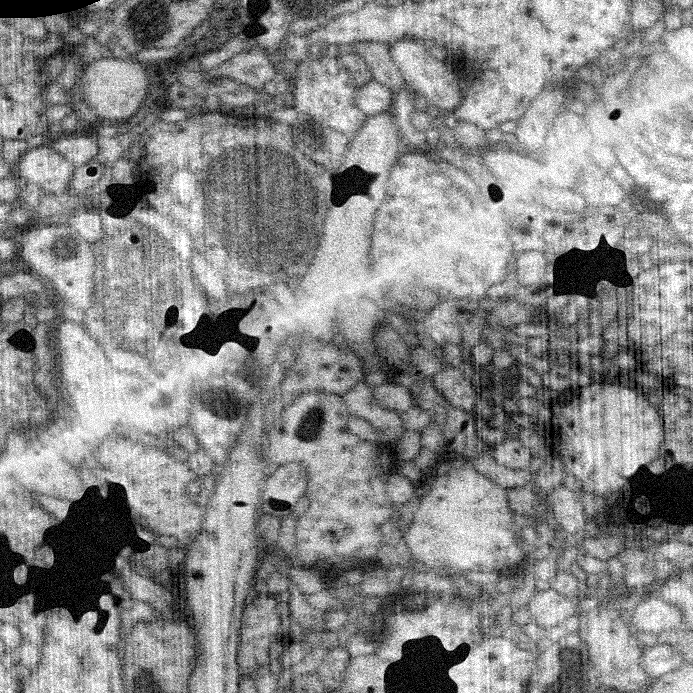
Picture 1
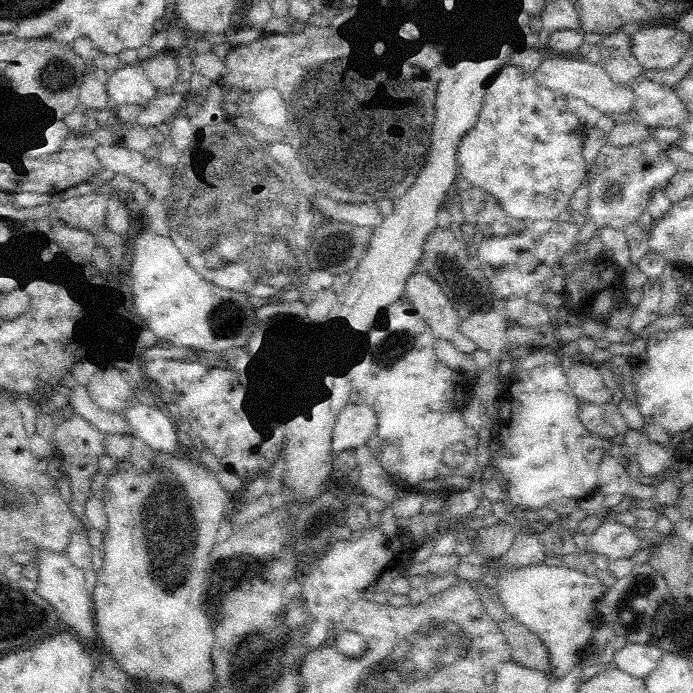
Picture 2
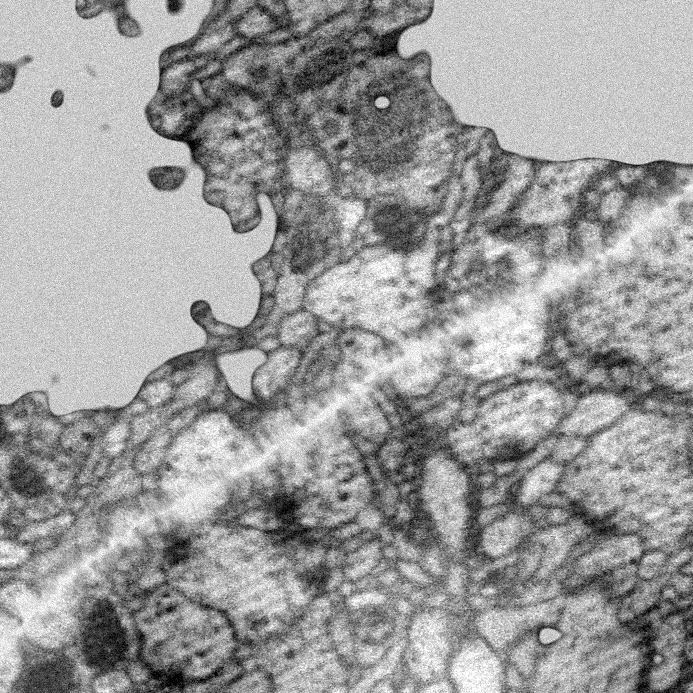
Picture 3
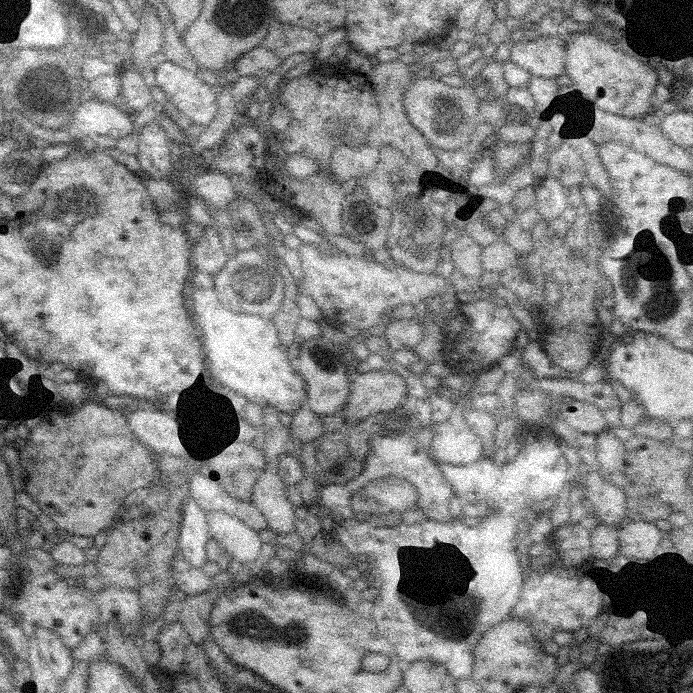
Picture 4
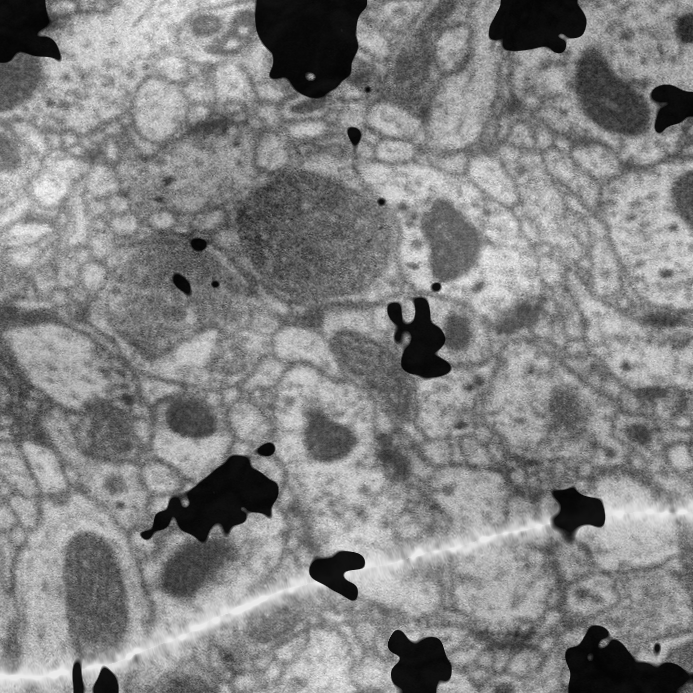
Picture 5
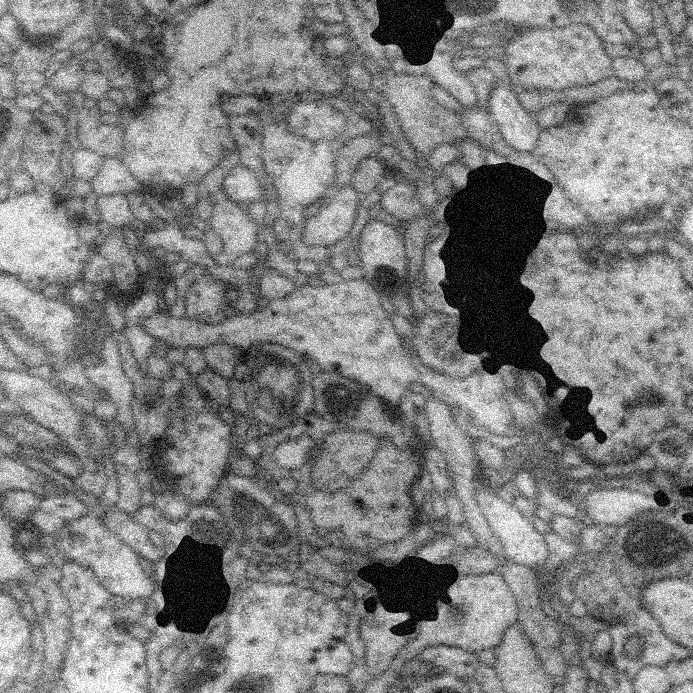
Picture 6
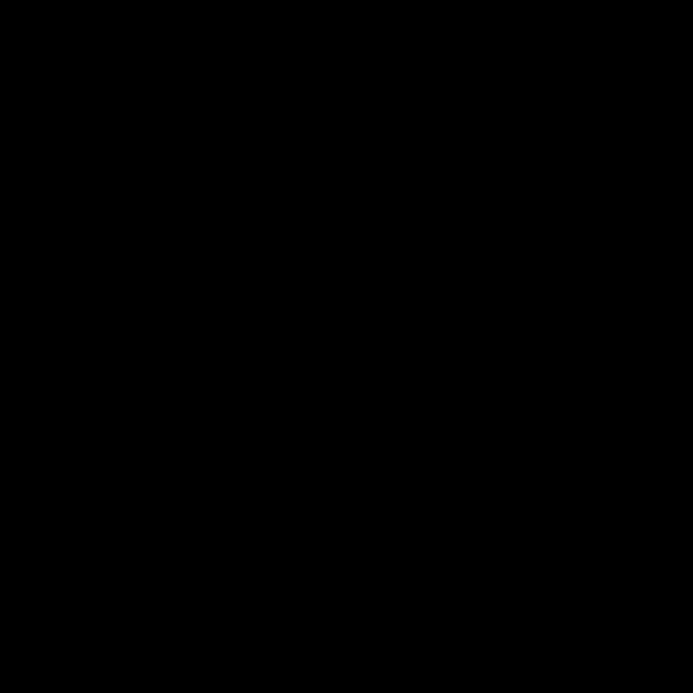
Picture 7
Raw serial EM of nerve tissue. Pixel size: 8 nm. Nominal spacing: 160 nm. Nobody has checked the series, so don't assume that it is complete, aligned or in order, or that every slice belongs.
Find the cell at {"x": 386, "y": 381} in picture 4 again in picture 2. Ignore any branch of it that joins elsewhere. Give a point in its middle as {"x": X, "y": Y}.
{"x": 356, "y": 425}

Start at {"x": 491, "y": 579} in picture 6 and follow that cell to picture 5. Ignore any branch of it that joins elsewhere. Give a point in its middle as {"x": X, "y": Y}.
{"x": 159, "y": 108}

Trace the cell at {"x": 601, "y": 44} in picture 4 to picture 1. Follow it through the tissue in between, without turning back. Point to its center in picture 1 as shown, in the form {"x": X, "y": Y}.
{"x": 438, "y": 85}

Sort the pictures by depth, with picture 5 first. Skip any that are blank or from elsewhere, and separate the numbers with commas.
5, 2, 1, 3, 6, 4

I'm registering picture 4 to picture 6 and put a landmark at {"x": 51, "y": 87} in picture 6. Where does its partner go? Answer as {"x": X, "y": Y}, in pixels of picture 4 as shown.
{"x": 637, "y": 540}

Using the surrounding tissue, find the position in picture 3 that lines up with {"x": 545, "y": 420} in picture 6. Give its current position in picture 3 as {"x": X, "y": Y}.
{"x": 586, "y": 201}

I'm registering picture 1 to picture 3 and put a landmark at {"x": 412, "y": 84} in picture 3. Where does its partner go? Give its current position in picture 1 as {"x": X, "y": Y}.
{"x": 237, "y": 168}

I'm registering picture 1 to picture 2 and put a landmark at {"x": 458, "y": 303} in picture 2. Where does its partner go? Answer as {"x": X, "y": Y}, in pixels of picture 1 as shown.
{"x": 375, "y": 377}

